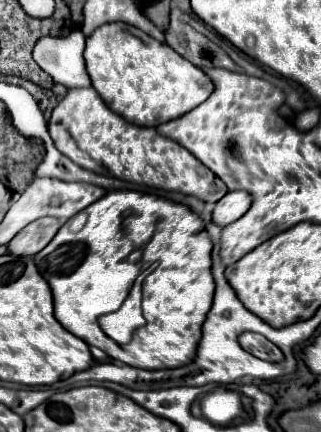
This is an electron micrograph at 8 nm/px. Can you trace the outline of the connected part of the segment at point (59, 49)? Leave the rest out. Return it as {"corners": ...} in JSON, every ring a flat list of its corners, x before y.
{"corners":[[80,29,68,37,42,37,34,47,34,61,46,71,54,83,68,89,90,87,90,75,84,67,84,45,86,37]]}

